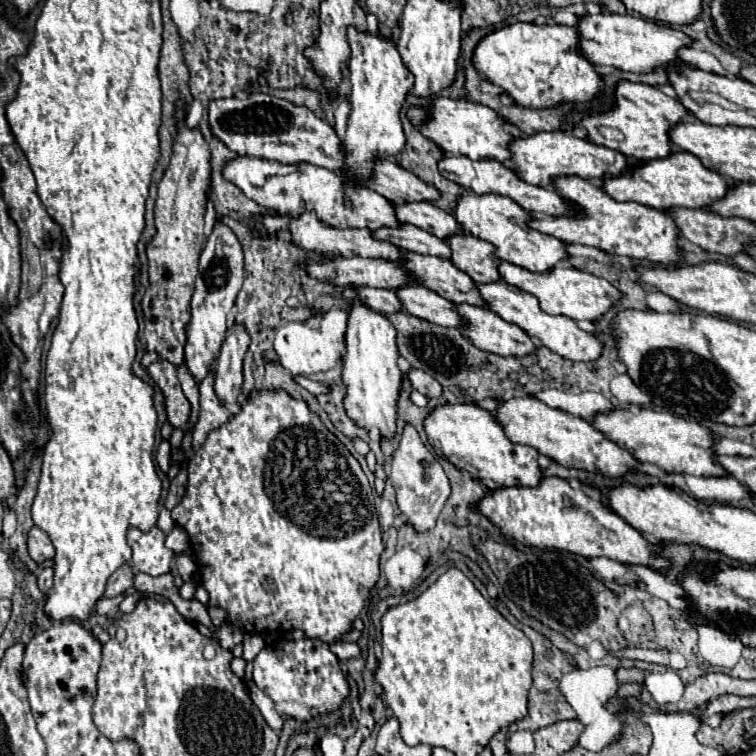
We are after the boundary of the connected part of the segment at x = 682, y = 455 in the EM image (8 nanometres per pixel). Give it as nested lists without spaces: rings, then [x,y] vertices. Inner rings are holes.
[[[611,409],[597,413],[589,423],[601,431],[607,439],[615,441],[621,449],[629,451],[641,463],[653,463],[667,473],[689,473],[701,477],[725,475],[721,465],[713,461],[713,435],[707,427],[701,427],[695,421],[685,421],[671,413],[659,413],[651,409]]]

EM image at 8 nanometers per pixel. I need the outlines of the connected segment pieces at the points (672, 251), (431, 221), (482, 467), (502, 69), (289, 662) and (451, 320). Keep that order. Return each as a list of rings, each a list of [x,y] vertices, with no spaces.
[[[561,175],[553,179],[553,185],[565,201],[573,203],[579,209],[579,213],[573,217],[561,215],[553,219],[531,219],[529,221],[531,229],[553,235],[565,243],[581,243],[613,255],[627,255],[631,259],[645,259],[645,261],[663,263],[663,265],[677,263],[679,247],[675,239],[679,237],[679,231],[667,213],[633,201],[629,203],[615,201],[601,187],[595,187],[593,183],[581,177]]]
[[[415,201],[415,203],[393,203],[395,217],[399,223],[409,223],[419,229],[427,229],[431,235],[445,239],[459,231],[459,223],[453,215],[441,211],[429,201]]]
[[[437,405],[423,421],[427,439],[439,457],[451,461],[457,469],[477,475],[479,479],[491,479],[497,487],[535,487],[541,481],[541,467],[537,465],[537,451],[527,445],[511,443],[495,417],[473,405]]]
[[[513,23],[503,29],[487,33],[475,47],[473,65],[481,77],[501,87],[517,105],[545,109],[557,103],[583,103],[599,97],[603,85],[595,67],[577,51],[577,31],[565,25],[535,25],[535,23]]]
[[[301,639],[301,641],[287,641],[287,643],[269,645],[269,647],[261,649],[261,653],[255,657],[253,667],[255,667],[253,669],[255,685],[267,697],[271,697],[277,713],[283,719],[295,719],[299,723],[309,723],[321,715],[329,715],[329,713],[341,709],[345,705],[345,699],[351,695],[351,687],[349,687],[345,671],[341,669],[341,661],[329,649],[329,645],[323,643],[321,639]]]
[[[403,285],[395,289],[395,295],[403,305],[401,309],[413,317],[443,327],[461,327],[461,317],[457,315],[455,305],[421,285]]]

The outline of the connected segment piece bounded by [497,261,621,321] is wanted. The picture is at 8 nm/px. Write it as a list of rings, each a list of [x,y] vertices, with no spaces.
[[[501,261],[499,263],[499,275],[505,283],[533,295],[541,309],[549,315],[565,315],[569,319],[587,319],[587,321],[595,321],[599,319],[603,313],[607,313],[611,309],[611,305],[621,297],[621,293],[605,279],[595,277],[591,273],[573,269],[569,265],[557,265],[547,273],[533,273],[527,269],[521,269],[513,263]]]

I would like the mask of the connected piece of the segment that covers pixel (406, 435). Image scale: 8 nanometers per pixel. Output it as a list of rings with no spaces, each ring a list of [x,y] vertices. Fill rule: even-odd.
[[[405,425],[399,449],[393,455],[391,483],[397,493],[397,507],[405,515],[407,523],[417,533],[425,533],[425,531],[433,529],[435,521],[443,509],[443,503],[447,501],[447,497],[451,493],[451,487],[449,487],[443,467],[439,465],[435,455],[429,453],[429,449],[423,445],[423,441],[419,439],[417,431],[411,425]]]

